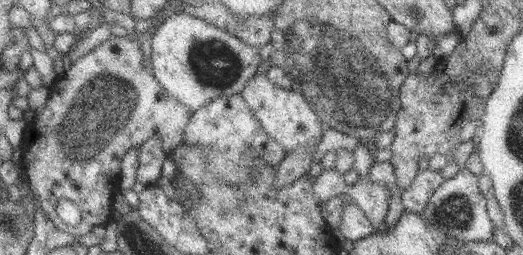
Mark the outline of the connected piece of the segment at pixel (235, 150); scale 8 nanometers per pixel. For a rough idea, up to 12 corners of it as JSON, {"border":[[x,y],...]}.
{"border":[[240,94],[198,108],[183,143],[240,188],[286,150]]}

